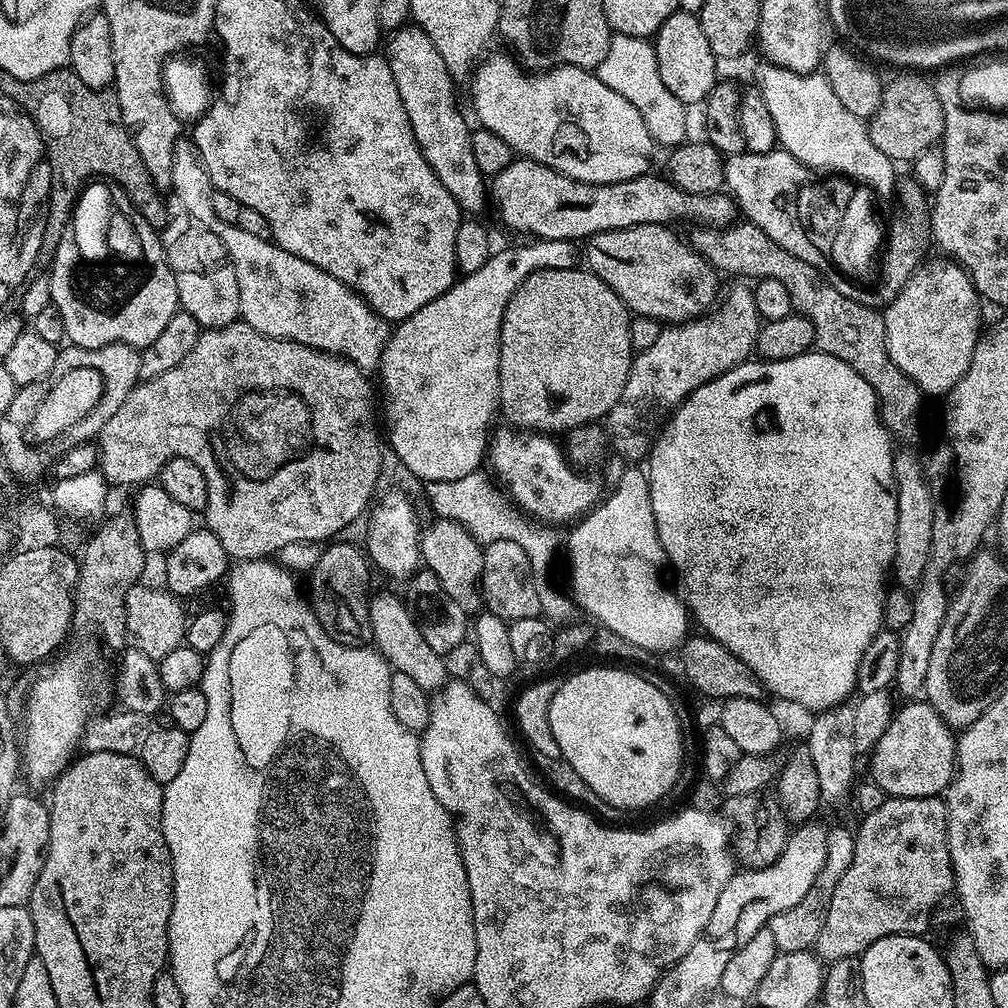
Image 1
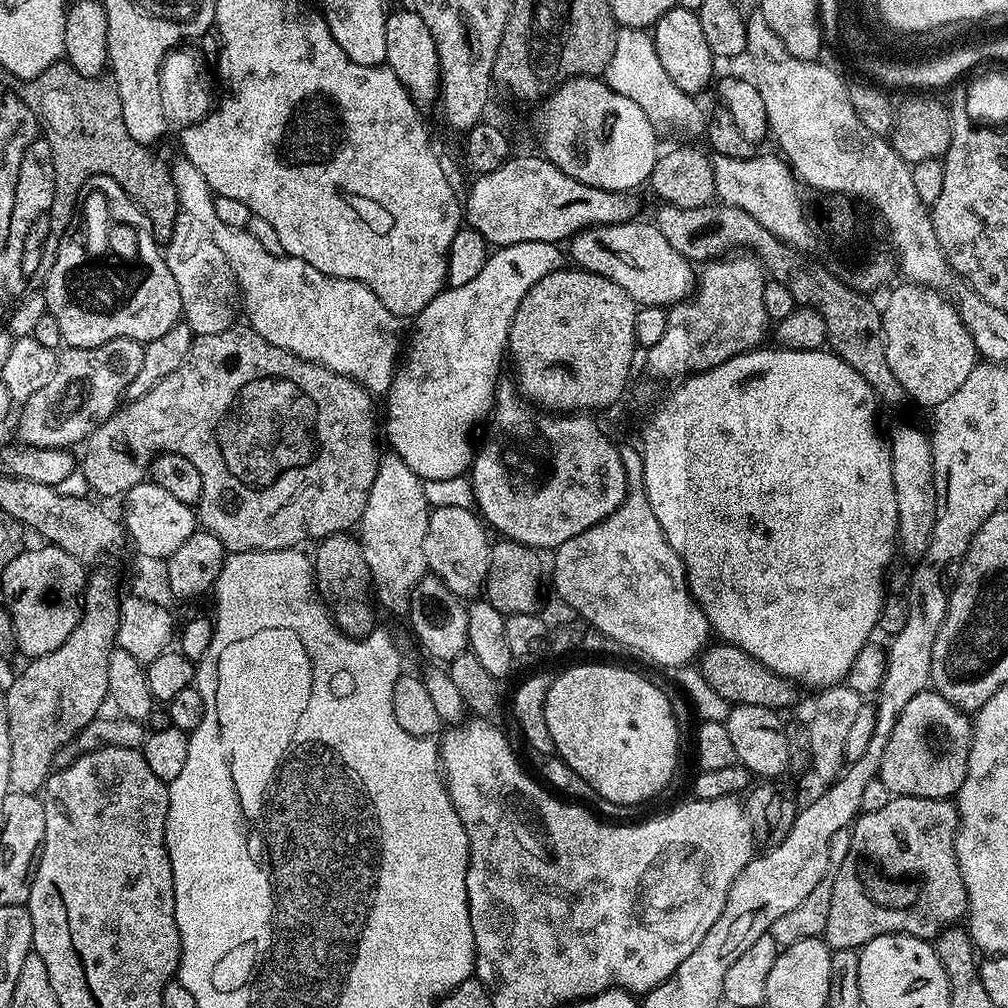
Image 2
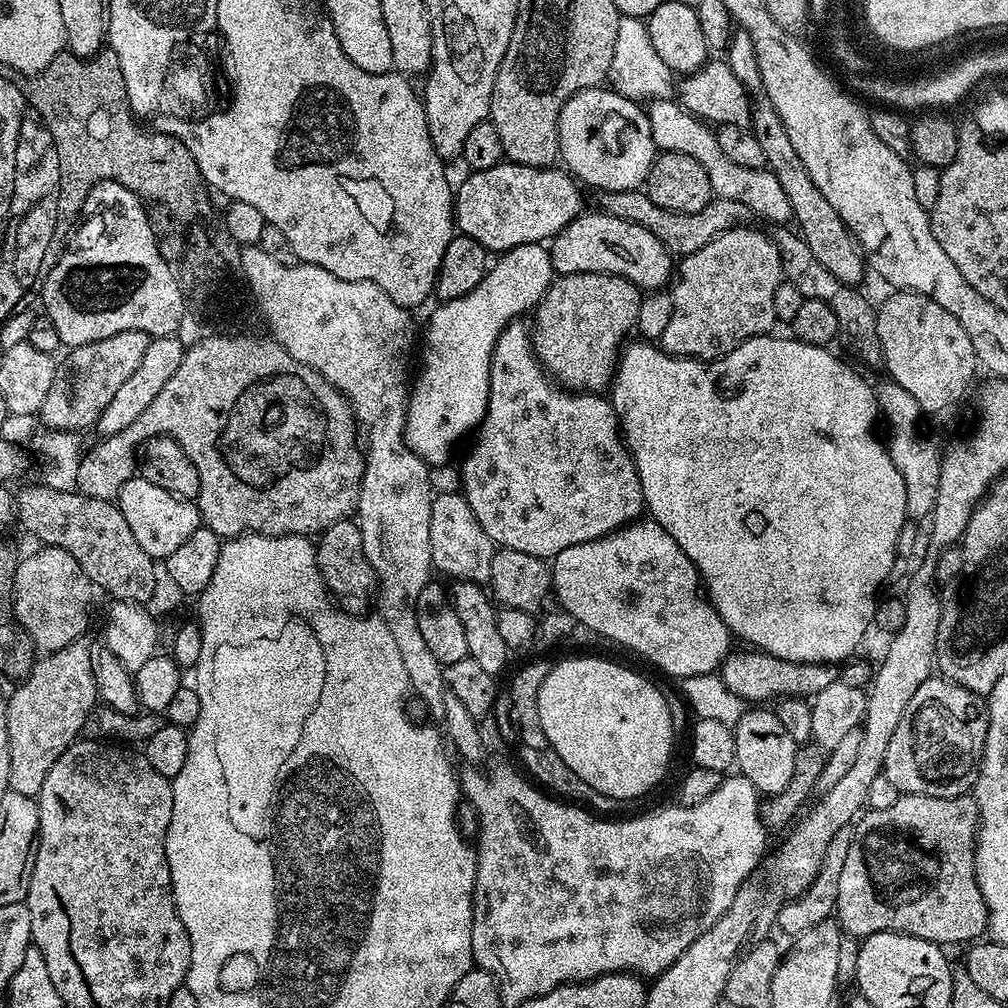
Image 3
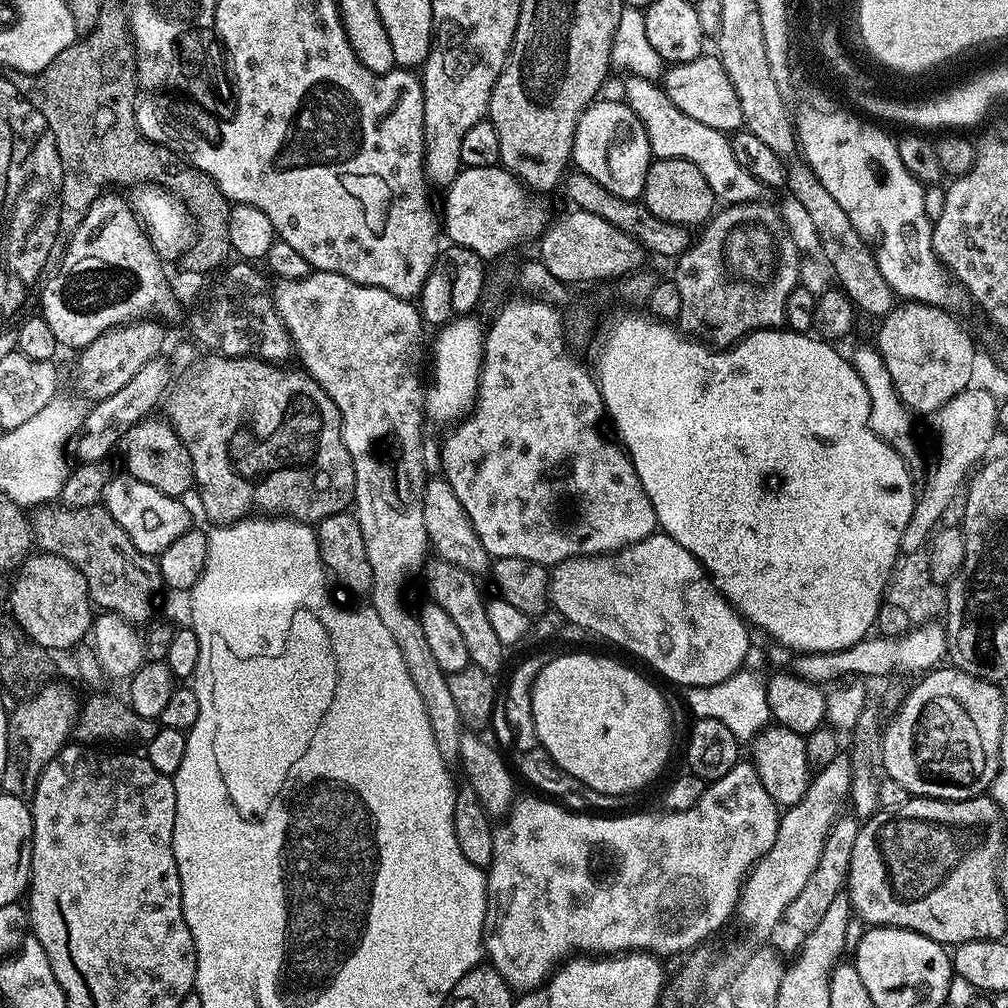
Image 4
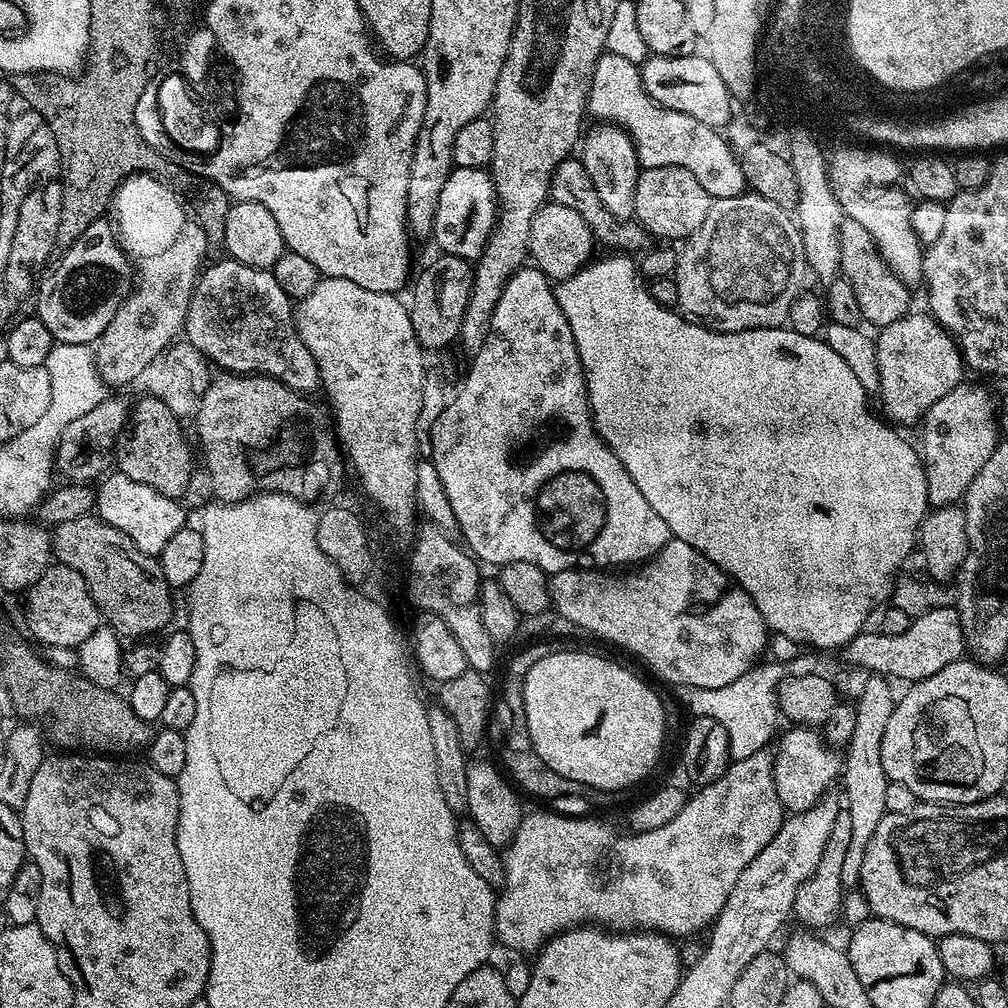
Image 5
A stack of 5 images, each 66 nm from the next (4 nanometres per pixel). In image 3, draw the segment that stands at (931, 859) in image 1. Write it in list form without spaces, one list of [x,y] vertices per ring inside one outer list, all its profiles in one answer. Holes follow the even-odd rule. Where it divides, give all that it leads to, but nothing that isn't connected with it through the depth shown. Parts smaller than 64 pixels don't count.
[[[901,794],[892,806],[884,810],[868,810],[855,821],[852,828],[850,850],[846,850],[846,862],[842,862],[842,874],[838,878],[838,902],[834,913],[844,934],[863,938],[879,932],[900,932],[903,936],[913,936],[929,940],[931,944],[949,946],[948,944],[964,944],[976,942],[980,935],[988,932],[988,907],[982,898],[982,890],[976,881],[976,829],[980,827],[980,810],[971,795],[954,798],[938,798],[937,796],[914,796]]]

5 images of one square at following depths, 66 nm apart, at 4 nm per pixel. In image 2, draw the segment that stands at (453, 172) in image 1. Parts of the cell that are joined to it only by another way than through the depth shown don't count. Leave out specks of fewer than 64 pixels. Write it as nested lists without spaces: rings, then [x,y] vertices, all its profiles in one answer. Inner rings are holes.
[[[405,6],[401,12],[388,12],[386,22],[386,67],[402,82],[402,86],[412,95],[413,102],[421,109],[427,110],[428,107],[437,103],[440,94],[440,59],[438,50],[434,46],[434,34],[430,34],[430,26],[422,22],[422,18],[411,7]]]

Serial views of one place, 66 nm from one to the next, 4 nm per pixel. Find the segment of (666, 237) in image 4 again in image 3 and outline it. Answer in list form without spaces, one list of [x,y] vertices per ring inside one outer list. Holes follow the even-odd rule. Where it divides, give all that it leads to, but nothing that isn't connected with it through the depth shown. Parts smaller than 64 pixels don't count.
[[[635,187],[625,192],[600,192],[598,198],[600,198],[599,207],[609,216],[629,220],[650,230],[650,234],[654,234],[654,238],[658,238],[658,242],[662,242],[662,246],[676,258],[694,254],[694,250],[702,250],[702,246],[706,246],[706,242],[710,242],[728,228],[737,227],[738,222],[743,221],[740,219],[746,216],[742,202],[719,198],[712,199],[706,206],[702,206],[702,210],[698,210],[694,214],[666,210],[657,206],[648,197],[647,191],[637,190]]]

